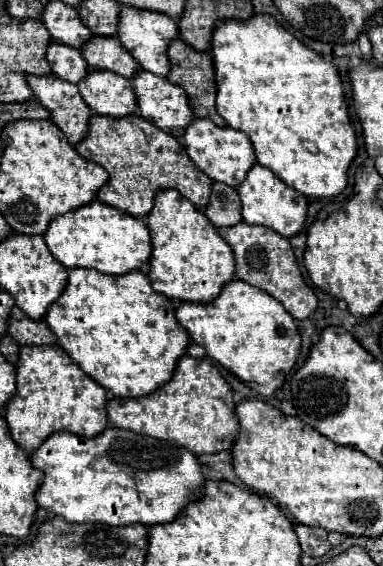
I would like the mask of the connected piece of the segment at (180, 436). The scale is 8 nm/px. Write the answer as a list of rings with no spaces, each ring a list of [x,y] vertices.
[[[187,354],[179,358],[171,380],[155,392],[141,398],[113,398],[107,402],[107,418],[113,426],[159,440],[171,440],[193,454],[215,454],[231,448],[239,432],[233,410],[233,392],[217,366],[207,358],[191,358]]]

